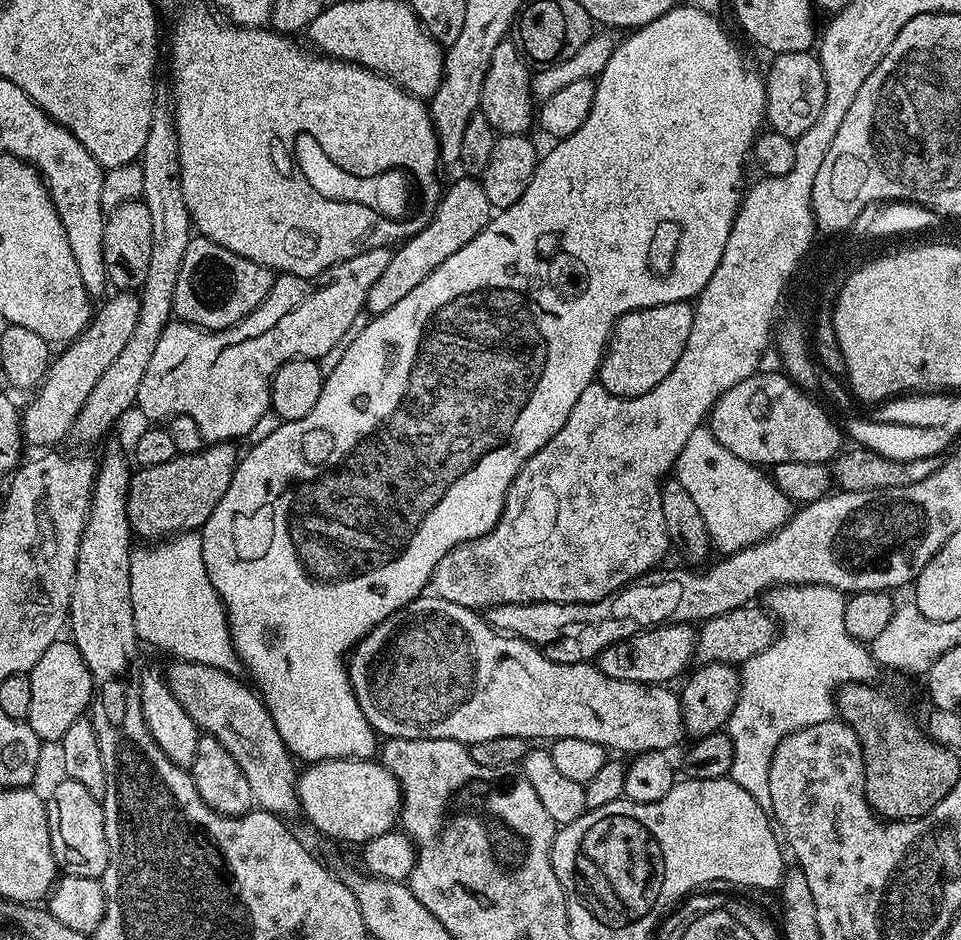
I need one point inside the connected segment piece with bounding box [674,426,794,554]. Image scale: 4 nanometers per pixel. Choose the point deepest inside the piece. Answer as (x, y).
(740, 501)

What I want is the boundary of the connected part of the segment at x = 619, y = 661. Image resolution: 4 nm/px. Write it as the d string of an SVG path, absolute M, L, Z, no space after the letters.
M669 624L662 628L649 628L602 650L598 657L598 667L602 674L610 678L639 684L667 685L672 682L668 680L675 676L683 677L689 671L688 663L693 663L695 650L696 632L693 625Z

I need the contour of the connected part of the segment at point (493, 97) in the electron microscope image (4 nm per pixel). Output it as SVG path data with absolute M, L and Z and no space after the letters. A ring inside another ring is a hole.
M505 38L502 42L498 42L498 46L494 46L494 54L490 54L490 66L486 70L486 82L482 82L482 98L480 99L480 112L486 116L487 121L493 130L501 136L522 136L525 135L529 130L528 127L533 127L534 124L534 97L532 95L532 78L533 73L530 69L529 61L526 59L523 52L520 51L519 47L511 39Z

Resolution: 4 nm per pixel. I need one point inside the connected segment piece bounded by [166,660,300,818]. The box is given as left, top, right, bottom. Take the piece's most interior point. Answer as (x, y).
(221, 706)

